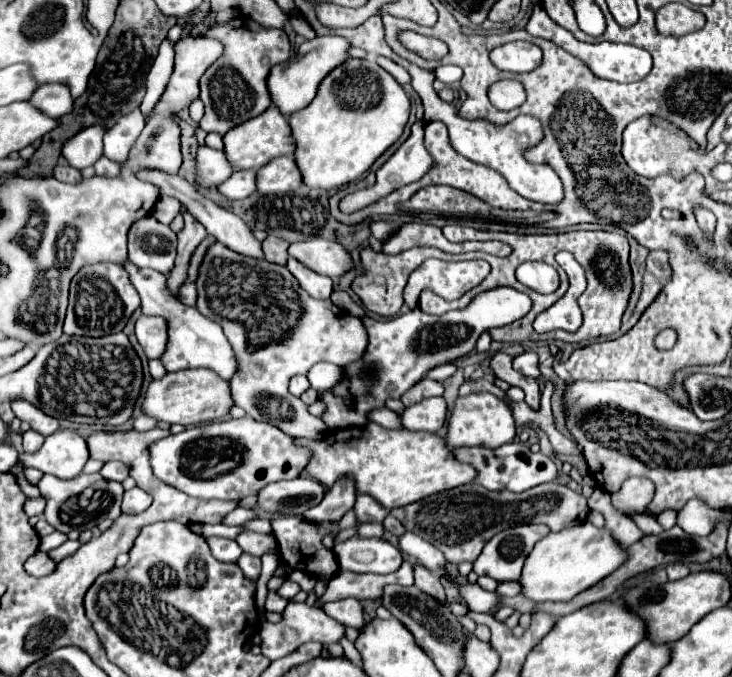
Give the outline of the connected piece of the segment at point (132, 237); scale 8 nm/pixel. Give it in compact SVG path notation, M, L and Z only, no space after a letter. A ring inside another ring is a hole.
M146 216L134 222L128 234L128 260L138 268L152 268L168 274L174 268L176 260L176 234L166 224L160 224L154 216Z

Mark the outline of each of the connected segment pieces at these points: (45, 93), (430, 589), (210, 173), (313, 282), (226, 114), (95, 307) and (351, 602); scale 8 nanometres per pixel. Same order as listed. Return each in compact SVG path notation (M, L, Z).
M44 84L34 90L34 94L28 100L36 110L50 118L60 118L62 114L70 112L72 106L72 96L68 86L62 84Z
M416 564L416 566L414 566L414 576L416 576L416 584L414 584L414 586L416 586L418 590L422 590L422 592L430 594L434 600L446 604L446 594L444 594L442 582L440 582L440 578L438 578L434 572L430 572L430 570L426 570L424 566Z
M200 146L196 152L196 184L200 188L212 188L222 184L234 170L226 162L226 156L220 150L210 146Z
M288 258L286 268L292 272L292 276L298 280L298 284L312 298L318 298L318 300L328 300L330 298L330 294L332 294L332 280L328 276L320 276L320 274L308 270L300 262L296 262L294 258Z
M248 18L234 22L216 22L204 32L204 38L222 42L224 52L200 78L200 100L206 106L200 128L206 132L226 134L226 130L230 130L232 126L238 126L262 114L270 106L272 100L266 88L266 76L274 64L286 62L292 56L290 40L284 30L264 28Z
M98 262L82 266L70 282L70 304L66 310L64 332L70 336L106 336L120 332L138 306L140 296L132 286L124 264Z
M344 598L338 602L330 602L322 608L330 618L346 624L360 628L364 624L364 614L362 614L362 604L356 598Z

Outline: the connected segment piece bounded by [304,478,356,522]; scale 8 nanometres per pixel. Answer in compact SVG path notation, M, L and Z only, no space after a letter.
M340 478L322 498L320 504L316 504L314 508L306 510L304 518L310 522L338 522L342 520L342 516L354 508L356 502L356 494L354 494L354 482L350 482L350 478Z

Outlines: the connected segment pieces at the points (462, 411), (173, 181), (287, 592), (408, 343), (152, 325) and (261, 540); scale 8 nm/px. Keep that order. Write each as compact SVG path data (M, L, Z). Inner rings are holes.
M478 392L470 394L466 398L458 398L456 406L448 420L448 434L446 442L450 446L484 446L484 448L500 448L502 444L508 444L516 436L514 418L510 414L510 408L506 402L496 398L494 394Z
M144 170L142 174L138 174L142 180L148 180L148 182L154 182L158 188L160 188L160 194L168 194L168 196L174 196L178 198L188 210L190 214L194 214L194 218L198 218L198 222L204 224L204 228L208 230L210 236L214 236L218 242L222 242L226 248L242 254L242 256L250 256L250 258L264 258L264 252L262 252L262 242L258 242L252 234L252 230L242 222L242 218L238 218L236 214L216 206L212 200L206 200L194 184L182 180L180 176L168 176L168 174L162 174L162 172L152 172L152 170Z
M286 580L286 582L278 588L278 594L280 594L282 598L286 598L286 600L294 598L298 592L300 592L300 586L298 586L296 582L292 582L292 580Z
M496 286L476 294L468 306L450 310L442 316L426 314L420 308L392 320L372 320L370 316L362 316L360 320L368 332L366 352L360 360L342 368L344 378L336 386L320 392L320 400L326 404L326 412L320 418L332 430L342 426L364 426L372 410L384 408L390 398L402 398L406 390L420 382L432 368L468 356L488 326L496 328L512 324L522 318L530 306L532 300L526 294L510 286Z
M146 318L136 320L136 338L148 358L160 358L166 348L166 322L164 318Z
M244 532L244 540L242 536L238 538L238 542L244 542L244 552L262 558L266 552L278 552L278 544L272 536L266 534L254 534L254 532Z

